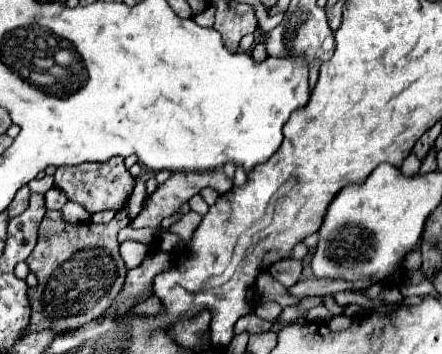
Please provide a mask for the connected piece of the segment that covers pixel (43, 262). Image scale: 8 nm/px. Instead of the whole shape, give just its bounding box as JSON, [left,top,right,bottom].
[27,209,131,331]

